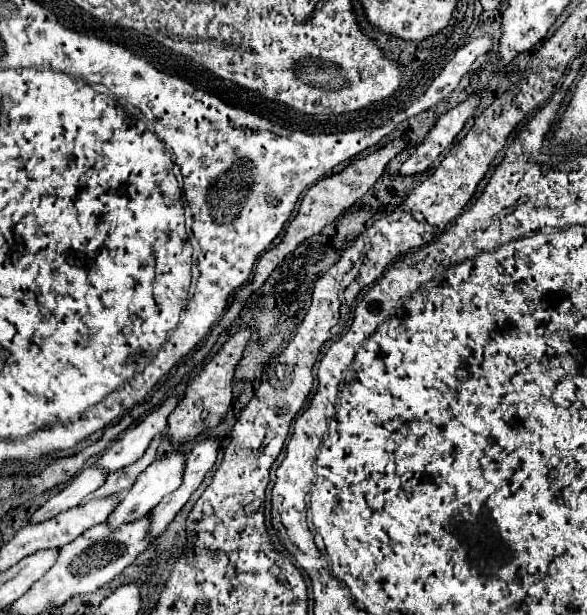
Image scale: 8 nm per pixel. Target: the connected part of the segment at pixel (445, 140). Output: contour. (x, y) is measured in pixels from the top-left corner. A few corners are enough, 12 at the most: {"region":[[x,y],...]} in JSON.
{"region":[[479,96],[443,114],[399,172],[425,172],[453,144]]}

